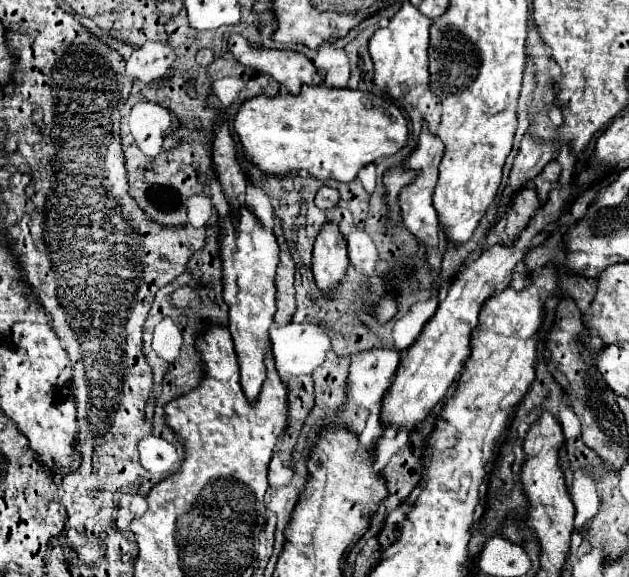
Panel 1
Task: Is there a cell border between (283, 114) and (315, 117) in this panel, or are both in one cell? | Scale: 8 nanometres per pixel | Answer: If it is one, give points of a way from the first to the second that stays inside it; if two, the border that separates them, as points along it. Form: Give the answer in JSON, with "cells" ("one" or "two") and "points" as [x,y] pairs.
{"cells":"one","points":[[285,115],[300,105]]}

